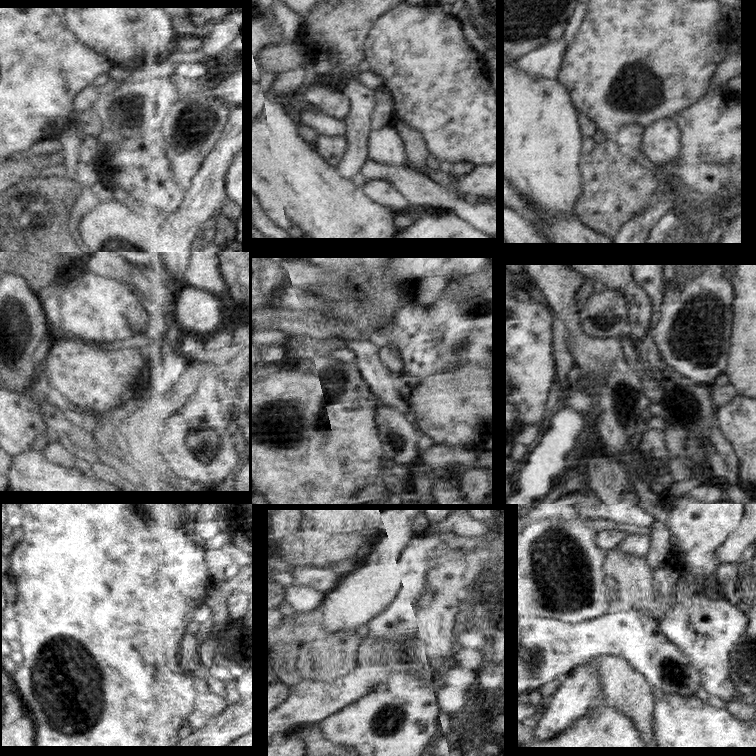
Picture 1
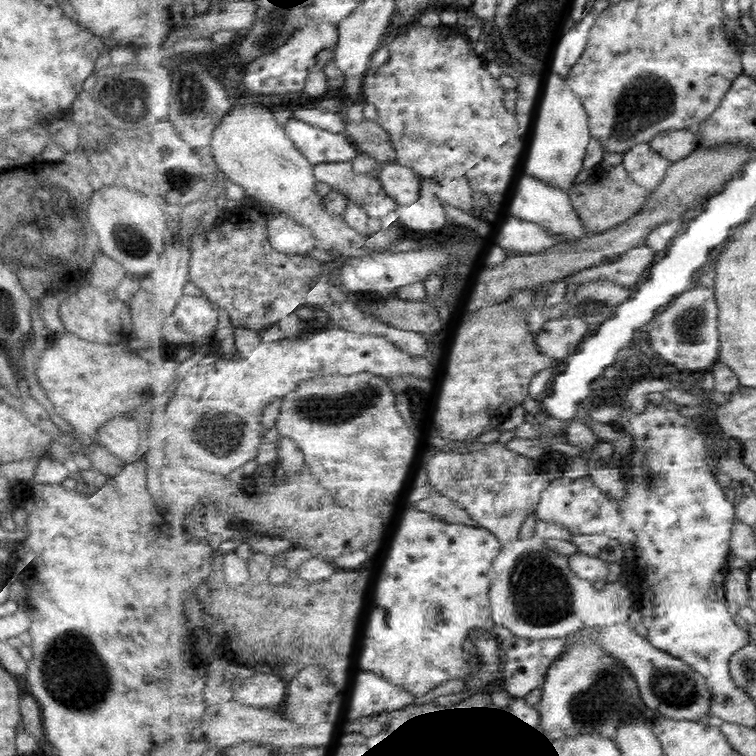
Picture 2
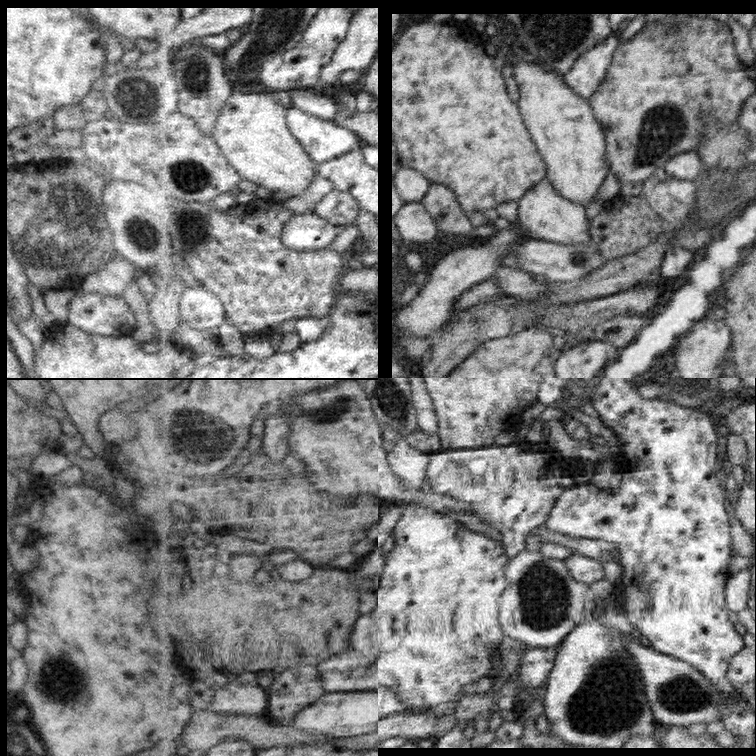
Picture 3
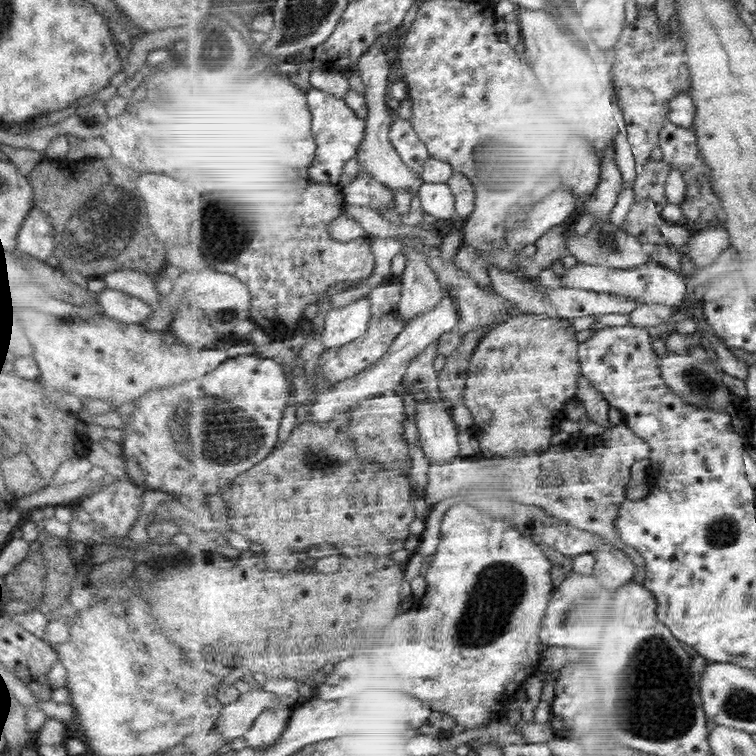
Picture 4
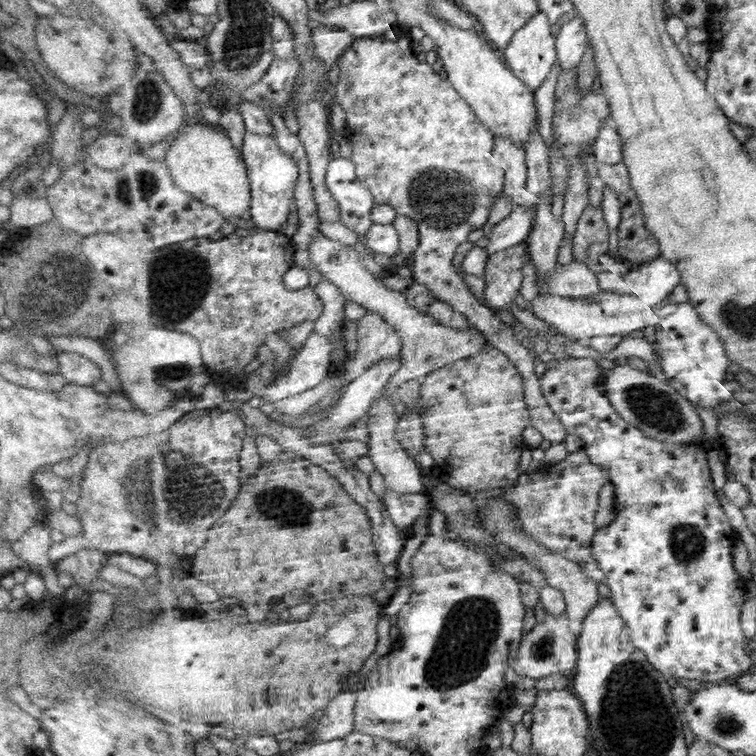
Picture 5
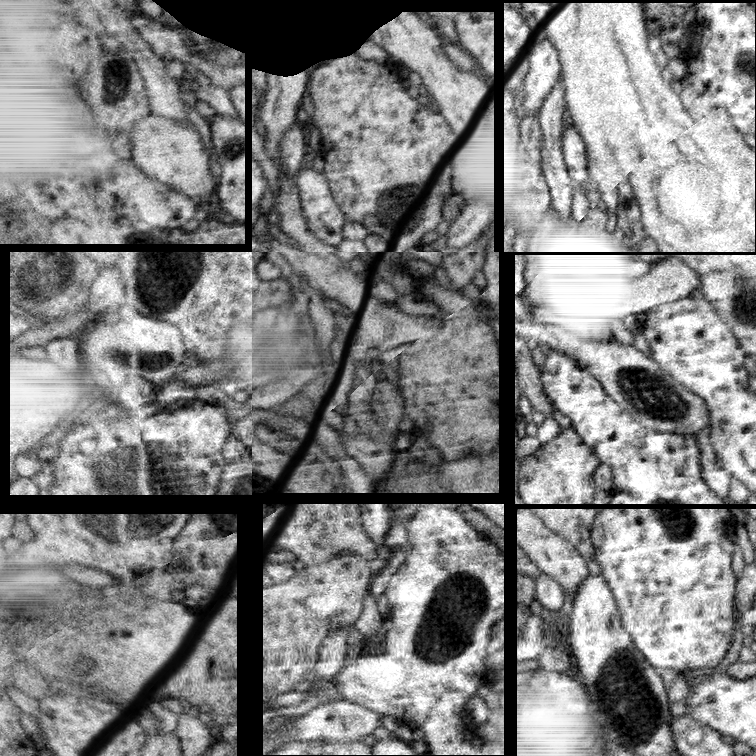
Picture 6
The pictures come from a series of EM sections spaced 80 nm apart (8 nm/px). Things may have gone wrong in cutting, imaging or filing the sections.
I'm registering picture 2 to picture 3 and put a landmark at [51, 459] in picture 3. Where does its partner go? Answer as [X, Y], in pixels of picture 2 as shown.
[43, 468]

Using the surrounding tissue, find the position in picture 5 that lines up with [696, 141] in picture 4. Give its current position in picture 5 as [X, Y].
[633, 177]

